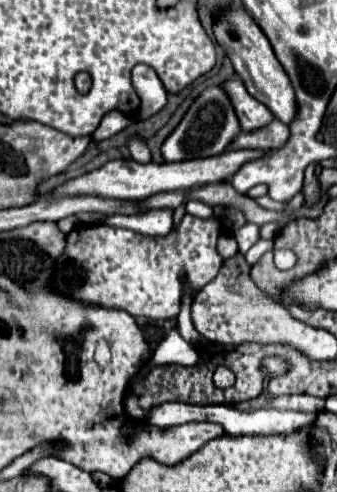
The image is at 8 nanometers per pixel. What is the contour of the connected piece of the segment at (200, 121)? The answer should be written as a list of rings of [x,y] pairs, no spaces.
[[[219,86],[207,88],[191,104],[189,112],[185,114],[181,124],[173,130],[173,134],[163,142],[163,146],[161,146],[163,162],[181,162],[181,160],[191,160],[193,156],[195,158],[217,156],[231,146],[233,138],[237,138],[237,132],[241,132],[239,118],[235,114],[235,108],[233,108],[229,96],[225,94],[225,90]]]

